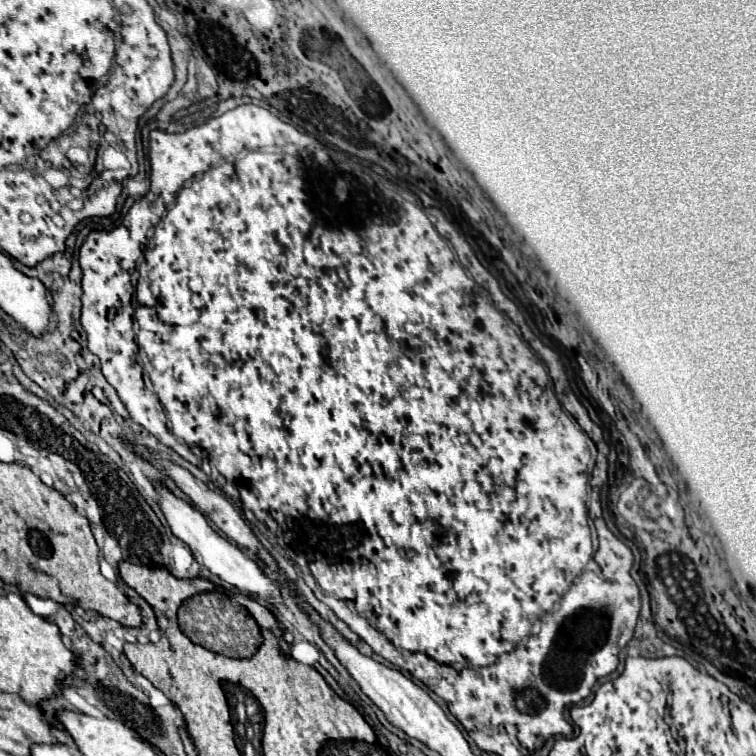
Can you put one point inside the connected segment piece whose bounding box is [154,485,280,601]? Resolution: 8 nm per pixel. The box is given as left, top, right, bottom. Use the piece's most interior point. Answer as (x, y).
(187, 523)

